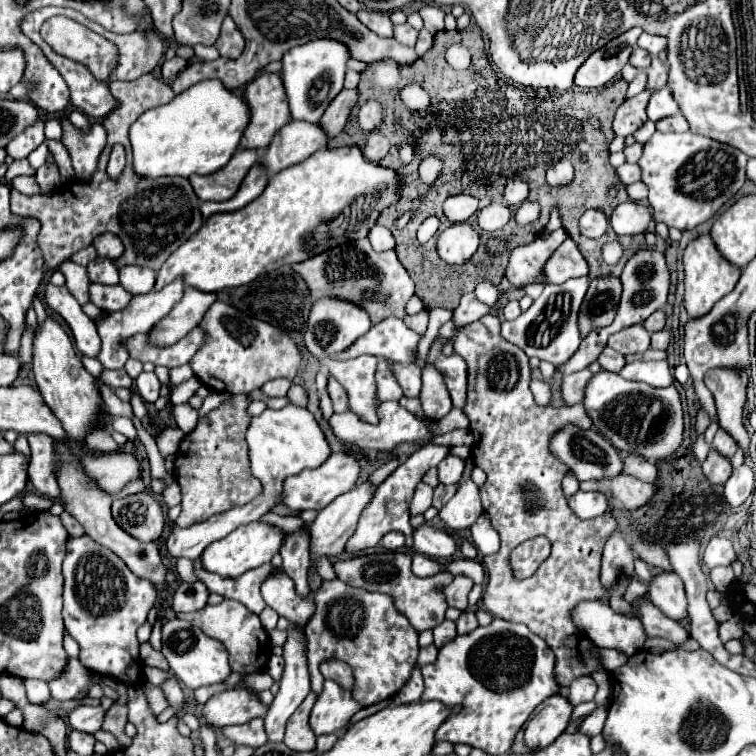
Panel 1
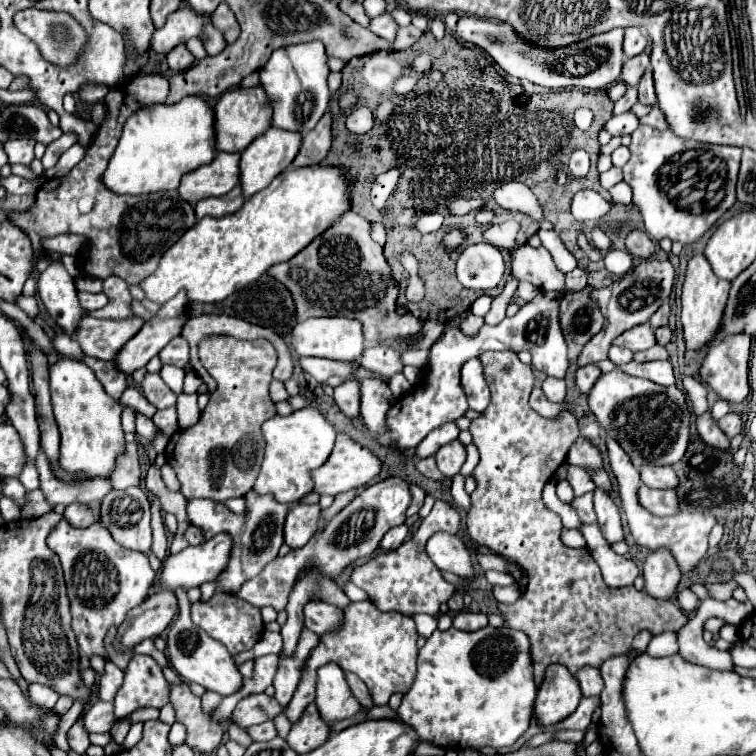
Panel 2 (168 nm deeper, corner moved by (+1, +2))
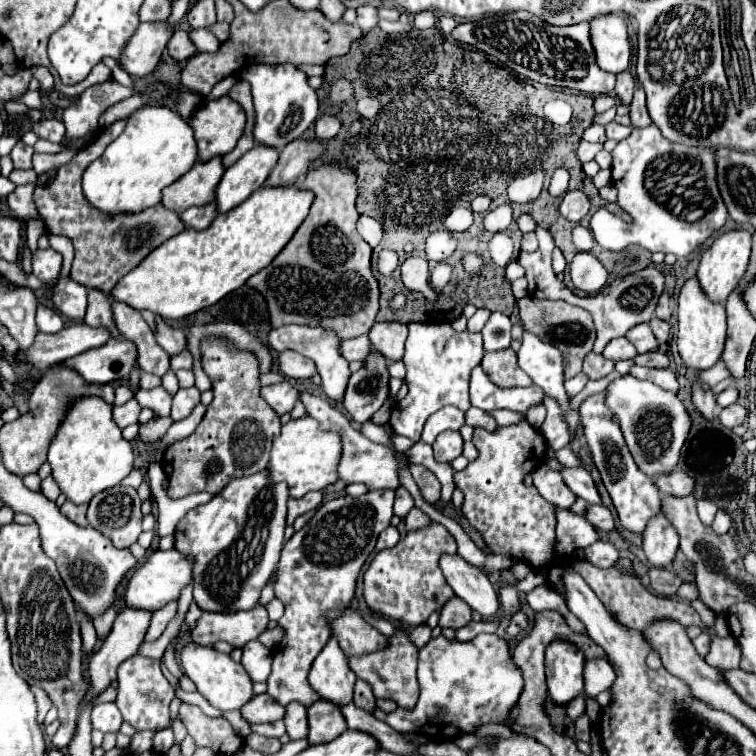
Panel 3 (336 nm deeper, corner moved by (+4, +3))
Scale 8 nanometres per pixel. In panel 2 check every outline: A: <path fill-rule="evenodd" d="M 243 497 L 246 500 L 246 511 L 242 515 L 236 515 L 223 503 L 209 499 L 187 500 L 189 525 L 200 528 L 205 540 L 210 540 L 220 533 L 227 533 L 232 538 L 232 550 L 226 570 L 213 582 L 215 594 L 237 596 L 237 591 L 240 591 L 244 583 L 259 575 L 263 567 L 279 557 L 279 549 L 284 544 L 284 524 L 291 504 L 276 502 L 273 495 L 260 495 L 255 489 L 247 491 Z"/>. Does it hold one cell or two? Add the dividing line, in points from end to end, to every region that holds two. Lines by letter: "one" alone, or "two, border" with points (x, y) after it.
A: one

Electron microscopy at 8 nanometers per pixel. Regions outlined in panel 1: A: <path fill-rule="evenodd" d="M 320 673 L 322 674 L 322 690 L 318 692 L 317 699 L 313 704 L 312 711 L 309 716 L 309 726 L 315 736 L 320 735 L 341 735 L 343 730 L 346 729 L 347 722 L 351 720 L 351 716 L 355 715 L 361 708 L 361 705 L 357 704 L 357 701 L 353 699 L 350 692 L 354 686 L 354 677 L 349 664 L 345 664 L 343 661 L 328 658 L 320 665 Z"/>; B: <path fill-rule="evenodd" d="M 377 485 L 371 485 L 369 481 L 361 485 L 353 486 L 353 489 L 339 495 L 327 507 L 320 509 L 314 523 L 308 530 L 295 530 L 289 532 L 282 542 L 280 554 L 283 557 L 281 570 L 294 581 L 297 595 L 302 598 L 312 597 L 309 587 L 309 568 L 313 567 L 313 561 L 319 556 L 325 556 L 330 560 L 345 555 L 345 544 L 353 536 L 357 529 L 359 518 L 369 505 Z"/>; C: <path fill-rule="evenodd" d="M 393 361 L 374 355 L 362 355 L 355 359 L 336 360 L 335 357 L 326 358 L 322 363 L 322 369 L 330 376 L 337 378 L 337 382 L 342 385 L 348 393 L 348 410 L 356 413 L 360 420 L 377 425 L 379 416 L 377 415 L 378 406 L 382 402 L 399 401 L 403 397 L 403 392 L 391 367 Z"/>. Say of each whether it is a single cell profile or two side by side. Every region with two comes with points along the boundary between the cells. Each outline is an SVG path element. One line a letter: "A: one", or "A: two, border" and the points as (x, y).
A: two, border (323, 680), (334, 680), (350, 690)
B: two, border (309, 531), (309, 555), (313, 560)
C: two, border (378, 358), (374, 379), (376, 381), (376, 397), (381, 402)

